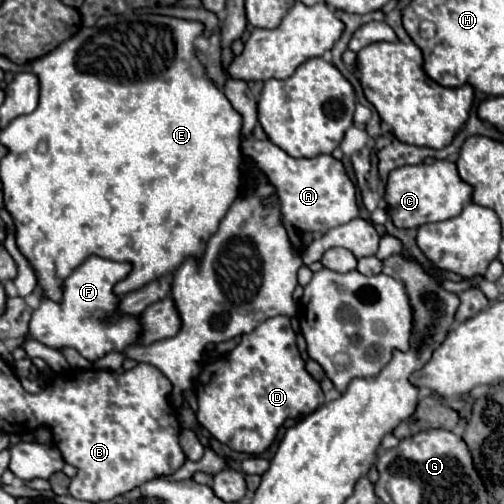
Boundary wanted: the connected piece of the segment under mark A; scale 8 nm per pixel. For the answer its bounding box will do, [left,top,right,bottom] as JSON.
[242,139,358,251]

